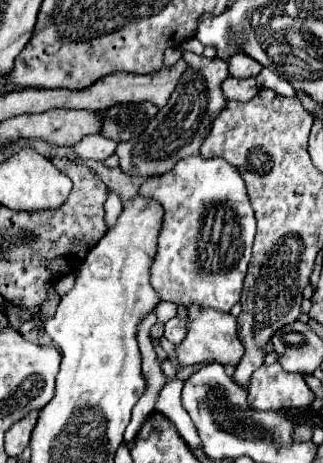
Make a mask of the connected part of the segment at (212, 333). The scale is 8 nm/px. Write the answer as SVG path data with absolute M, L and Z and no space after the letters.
M197 305L189 307L189 331L181 345L177 345L177 359L181 365L207 365L207 363L221 363L233 365L241 361L245 347L237 335L237 319L231 313L221 313L215 309L199 309Z

